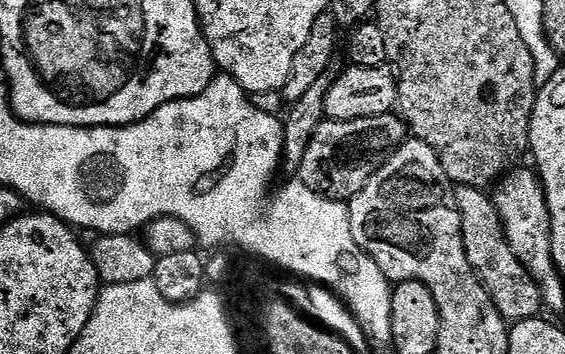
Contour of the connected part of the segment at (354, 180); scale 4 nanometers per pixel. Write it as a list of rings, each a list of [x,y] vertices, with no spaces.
[[[395,114],[356,120],[324,119],[309,142],[309,150],[305,150],[305,158],[297,165],[298,179],[318,196],[350,202],[367,179],[382,169],[388,153],[398,148],[408,136],[407,123]]]

